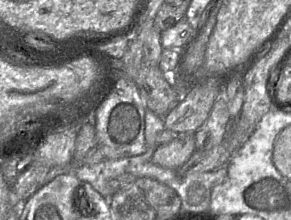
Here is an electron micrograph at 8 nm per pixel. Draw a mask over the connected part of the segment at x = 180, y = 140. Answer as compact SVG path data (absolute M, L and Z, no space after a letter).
M179 133L154 151L152 162L158 166L177 169L192 156L196 150L194 133Z

